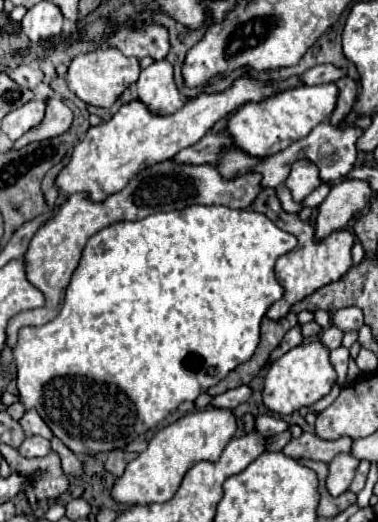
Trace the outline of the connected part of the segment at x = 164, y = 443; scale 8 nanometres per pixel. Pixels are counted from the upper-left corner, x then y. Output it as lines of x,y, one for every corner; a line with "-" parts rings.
223,408
191,412
179,418
177,422
159,430
151,438
147,450
137,454
137,458
127,464
123,476
117,478
111,488
111,498
125,506
171,500
179,490
185,472
197,462
203,460
215,462
221,456
225,444
235,436
235,430
237,430
235,416

